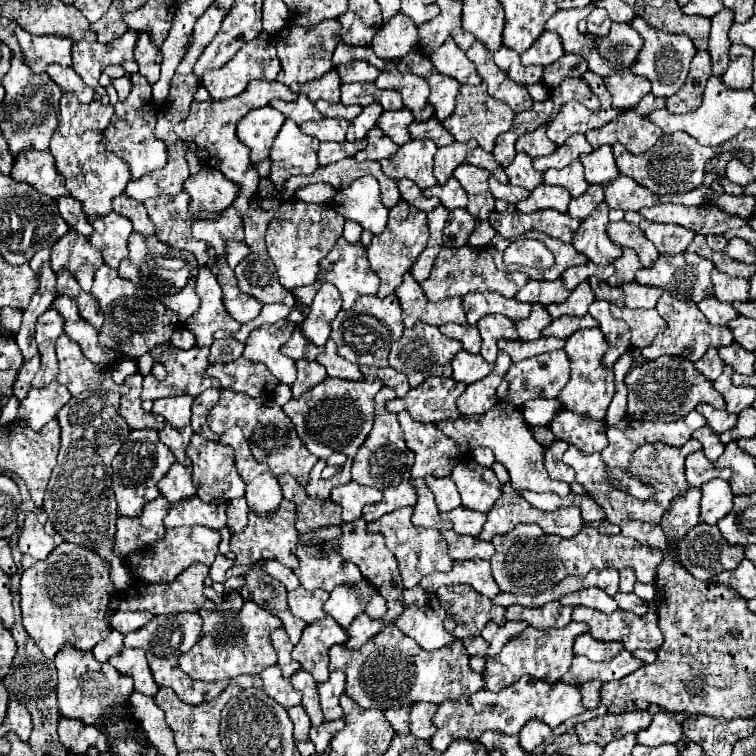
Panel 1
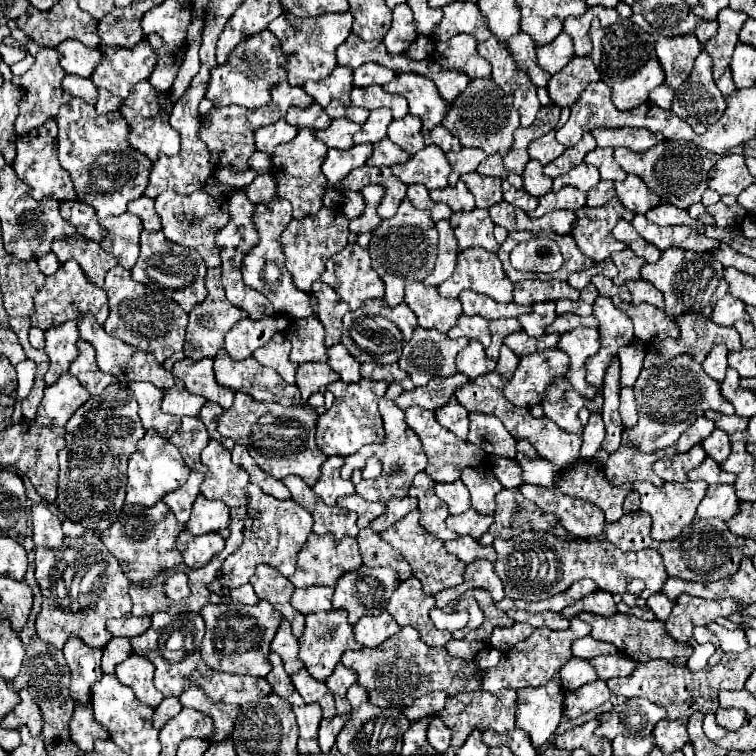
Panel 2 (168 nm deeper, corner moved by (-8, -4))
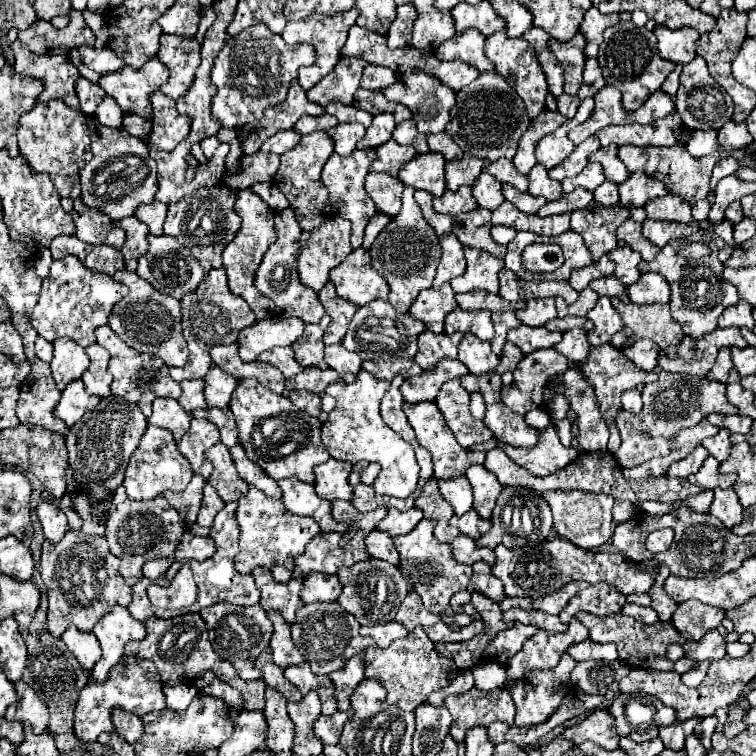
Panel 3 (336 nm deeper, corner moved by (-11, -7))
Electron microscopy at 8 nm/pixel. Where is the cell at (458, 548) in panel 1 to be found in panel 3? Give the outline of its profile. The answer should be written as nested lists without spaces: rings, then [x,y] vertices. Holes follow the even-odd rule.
[[[464,534],[454,538],[450,544],[452,544],[452,552],[456,556],[456,562],[460,562],[460,564],[474,564],[478,560],[482,560],[490,566],[494,564],[494,550],[478,548],[476,542]]]

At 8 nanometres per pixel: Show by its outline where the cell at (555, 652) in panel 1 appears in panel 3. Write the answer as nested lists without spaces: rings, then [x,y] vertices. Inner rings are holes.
[[[578,618],[570,620],[568,632],[564,634],[552,634],[546,630],[538,630],[530,640],[524,642],[524,648],[508,662],[506,688],[510,688],[520,676],[524,676],[524,672],[532,668],[546,670],[546,668],[556,666],[568,646],[584,642],[586,638],[588,638],[588,628],[582,622],[578,622]]]

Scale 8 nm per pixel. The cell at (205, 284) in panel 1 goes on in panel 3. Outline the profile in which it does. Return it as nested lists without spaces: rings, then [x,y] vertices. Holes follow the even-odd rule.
[[[212,268],[204,276],[204,280],[198,284],[198,288],[180,300],[180,308],[182,308],[182,334],[184,334],[184,340],[188,342],[190,358],[188,358],[186,366],[170,368],[170,376],[176,382],[182,382],[186,378],[188,380],[190,378],[204,378],[212,366],[210,348],[216,344],[236,342],[240,330],[248,328],[256,322],[256,316],[252,314],[250,306],[242,298],[238,298],[236,294],[230,292],[230,288],[226,284],[226,270],[224,268],[218,268],[218,270]]]

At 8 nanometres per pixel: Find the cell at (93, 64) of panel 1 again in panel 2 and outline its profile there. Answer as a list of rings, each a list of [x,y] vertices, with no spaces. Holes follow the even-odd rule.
[[[143,39],[133,49],[101,47],[101,51],[103,59],[95,67],[91,81],[121,99],[129,95],[137,81],[147,79],[149,71],[153,71],[153,65],[157,63],[155,51],[147,39]]]

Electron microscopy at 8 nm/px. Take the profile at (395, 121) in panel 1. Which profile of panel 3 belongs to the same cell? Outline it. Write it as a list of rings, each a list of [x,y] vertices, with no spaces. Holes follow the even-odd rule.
[[[406,120],[406,122],[400,122],[396,128],[394,128],[394,136],[392,136],[398,144],[404,144],[404,146],[414,146],[416,152],[420,154],[426,154],[428,152],[428,144],[426,144],[426,136],[420,134],[416,130],[416,124],[414,120]]]

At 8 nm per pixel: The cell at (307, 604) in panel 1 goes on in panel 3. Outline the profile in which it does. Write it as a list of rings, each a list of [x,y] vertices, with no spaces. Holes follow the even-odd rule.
[[[308,572],[304,576],[304,588],[300,592],[302,600],[306,604],[312,602],[334,602],[342,592],[342,584],[336,574],[320,574],[320,572]]]

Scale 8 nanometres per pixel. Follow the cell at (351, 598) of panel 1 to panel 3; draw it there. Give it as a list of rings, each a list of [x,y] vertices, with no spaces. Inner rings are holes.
[[[368,558],[364,562],[358,562],[350,568],[340,568],[338,578],[342,582],[342,594],[338,596],[338,604],[358,618],[362,626],[376,626],[376,624],[388,624],[396,616],[396,608],[402,604],[402,600],[408,594],[408,584],[402,578],[400,570],[384,560]]]

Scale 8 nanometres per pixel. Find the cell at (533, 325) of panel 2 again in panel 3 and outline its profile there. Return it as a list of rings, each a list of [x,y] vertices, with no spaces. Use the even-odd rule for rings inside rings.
[[[532,298],[526,300],[524,310],[516,310],[516,318],[526,326],[544,326],[548,320],[556,318],[554,298]]]

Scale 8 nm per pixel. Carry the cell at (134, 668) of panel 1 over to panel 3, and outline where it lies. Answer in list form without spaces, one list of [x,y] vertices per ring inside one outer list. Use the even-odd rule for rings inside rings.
[[[122,656],[116,666],[110,668],[106,682],[90,682],[80,690],[76,708],[74,708],[74,734],[84,742],[96,742],[100,732],[112,732],[112,712],[120,708],[124,712],[158,712],[164,710],[164,694],[160,684],[160,674],[156,666],[148,660],[136,656]]]

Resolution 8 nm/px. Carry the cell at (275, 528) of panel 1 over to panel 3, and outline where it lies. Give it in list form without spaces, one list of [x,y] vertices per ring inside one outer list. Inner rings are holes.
[[[250,486],[250,490],[238,500],[236,522],[240,528],[240,552],[236,556],[238,572],[248,574],[256,566],[266,566],[278,582],[288,582],[292,578],[294,558],[300,556],[306,544],[320,532],[316,520],[288,512],[282,500],[268,498],[256,486]]]

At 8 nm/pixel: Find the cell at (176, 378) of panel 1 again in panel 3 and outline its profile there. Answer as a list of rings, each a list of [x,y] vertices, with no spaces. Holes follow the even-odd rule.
[[[212,366],[206,376],[206,390],[204,390],[208,406],[228,408],[228,402],[236,386],[238,386],[238,378],[222,372],[218,366]]]

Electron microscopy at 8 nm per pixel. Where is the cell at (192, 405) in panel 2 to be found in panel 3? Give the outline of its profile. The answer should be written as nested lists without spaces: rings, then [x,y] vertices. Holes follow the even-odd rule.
[[[200,378],[200,380],[184,380],[184,382],[180,382],[180,386],[182,386],[182,396],[178,398],[178,404],[186,412],[192,412],[196,408],[204,408],[206,406],[204,378]]]

